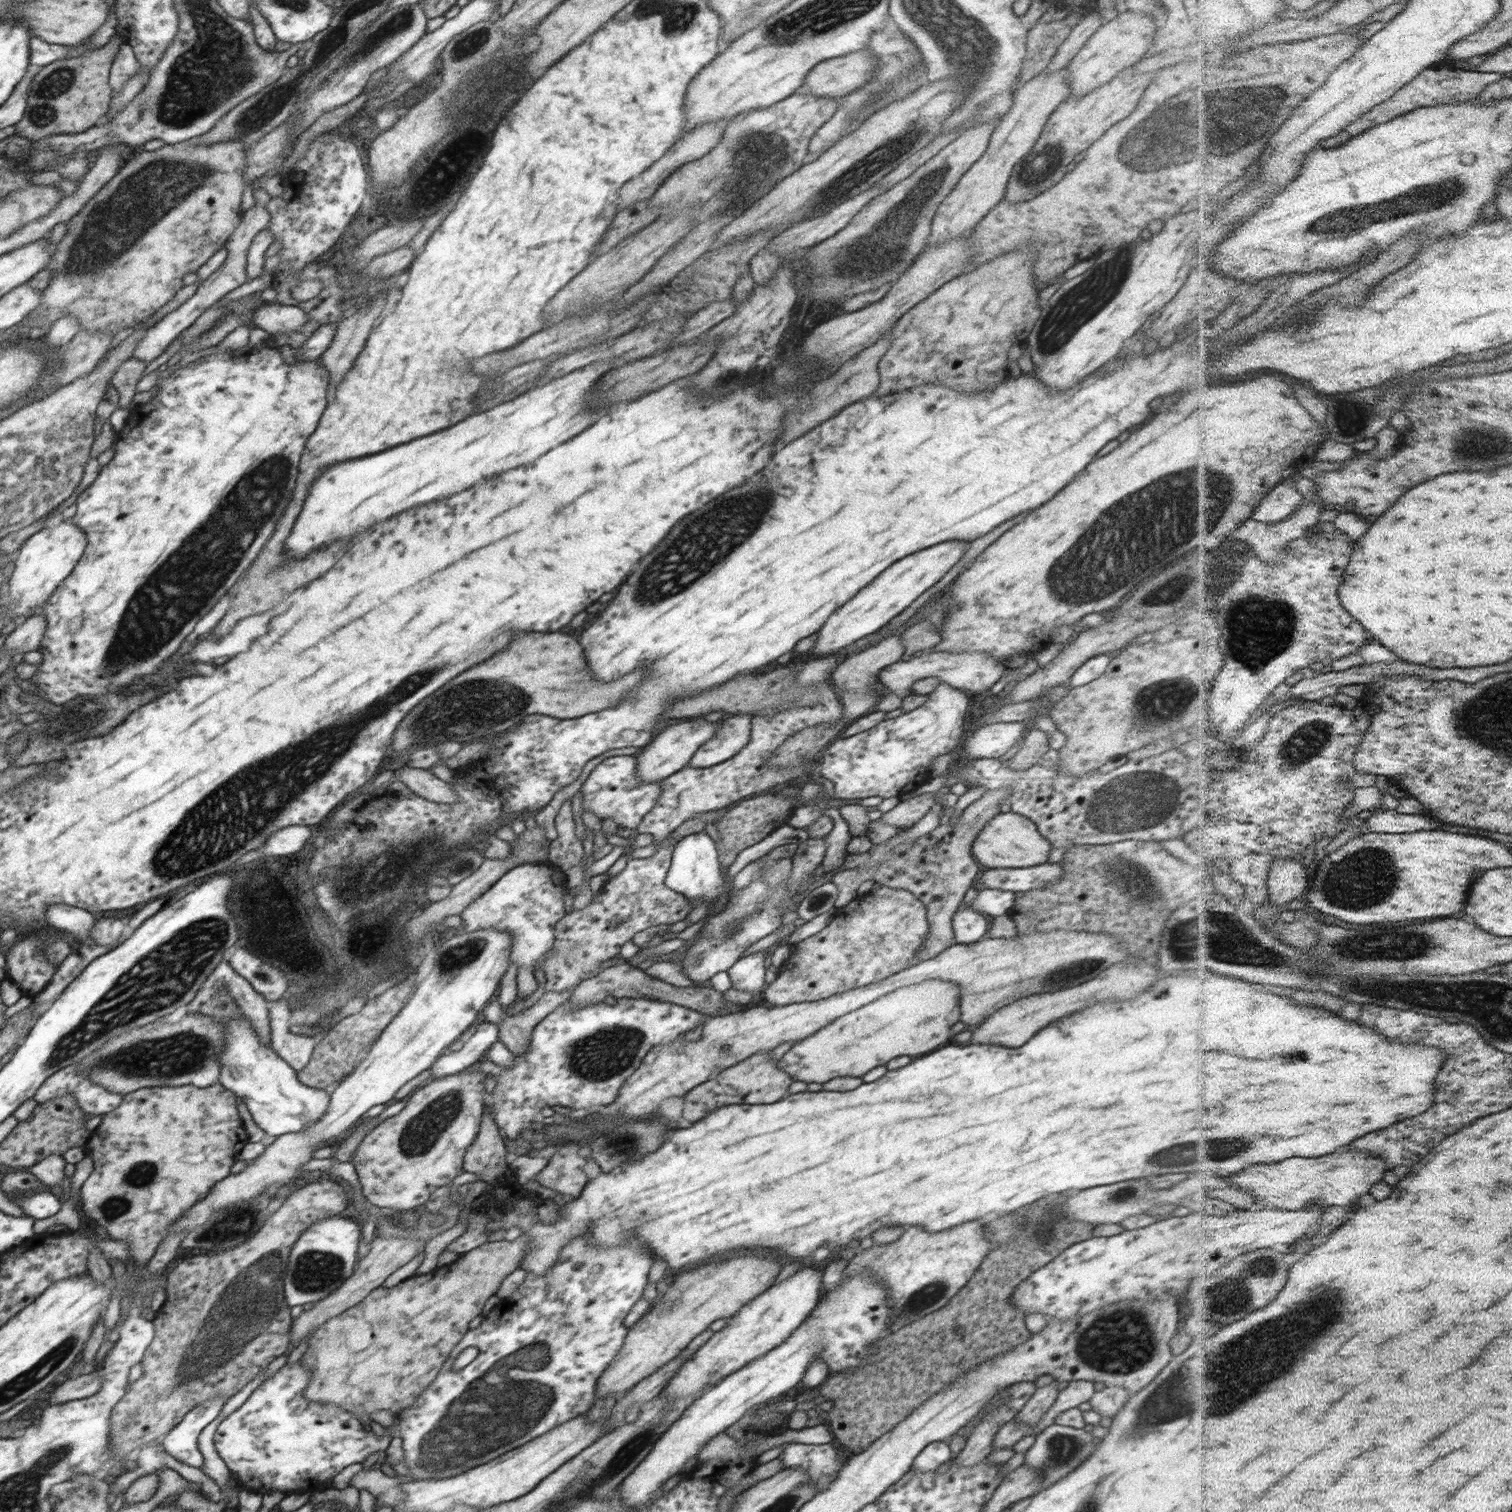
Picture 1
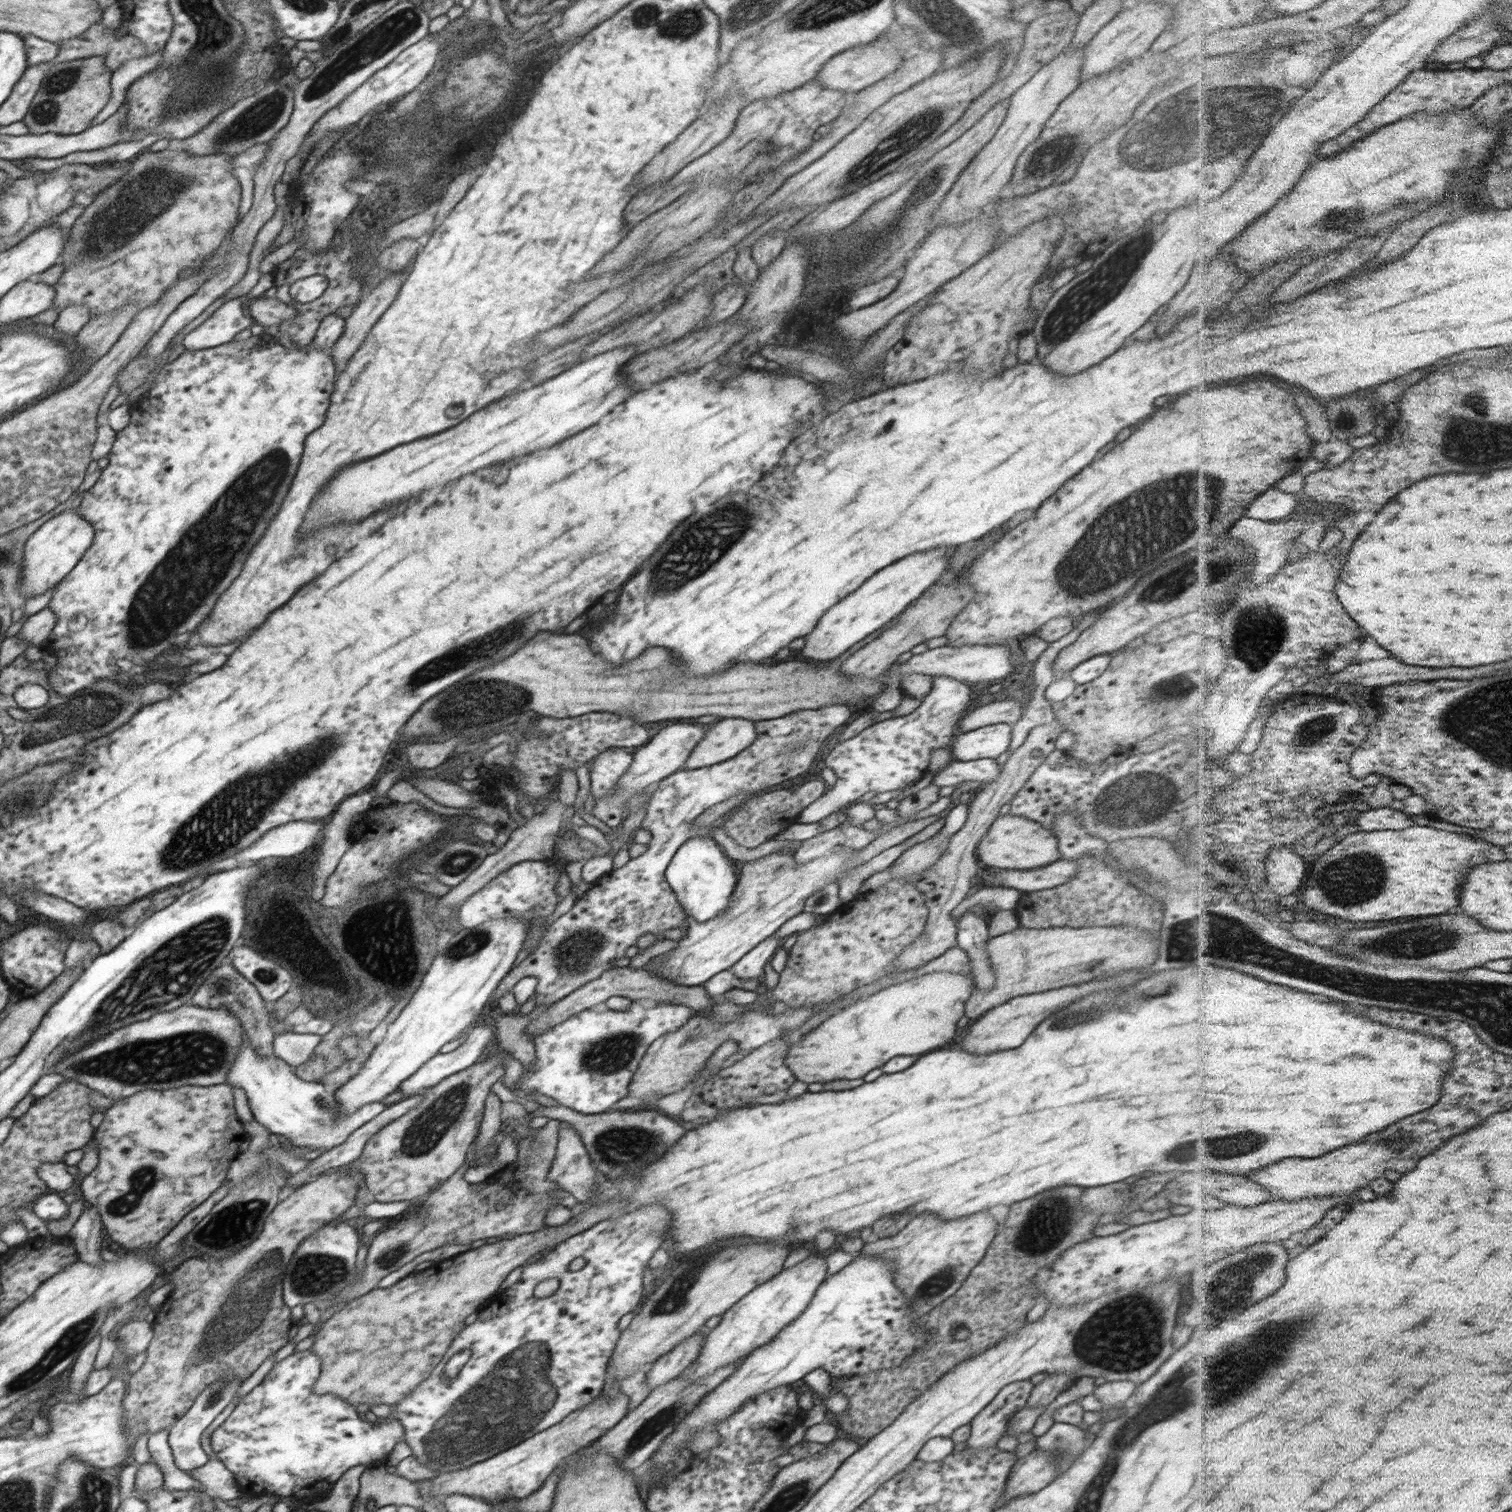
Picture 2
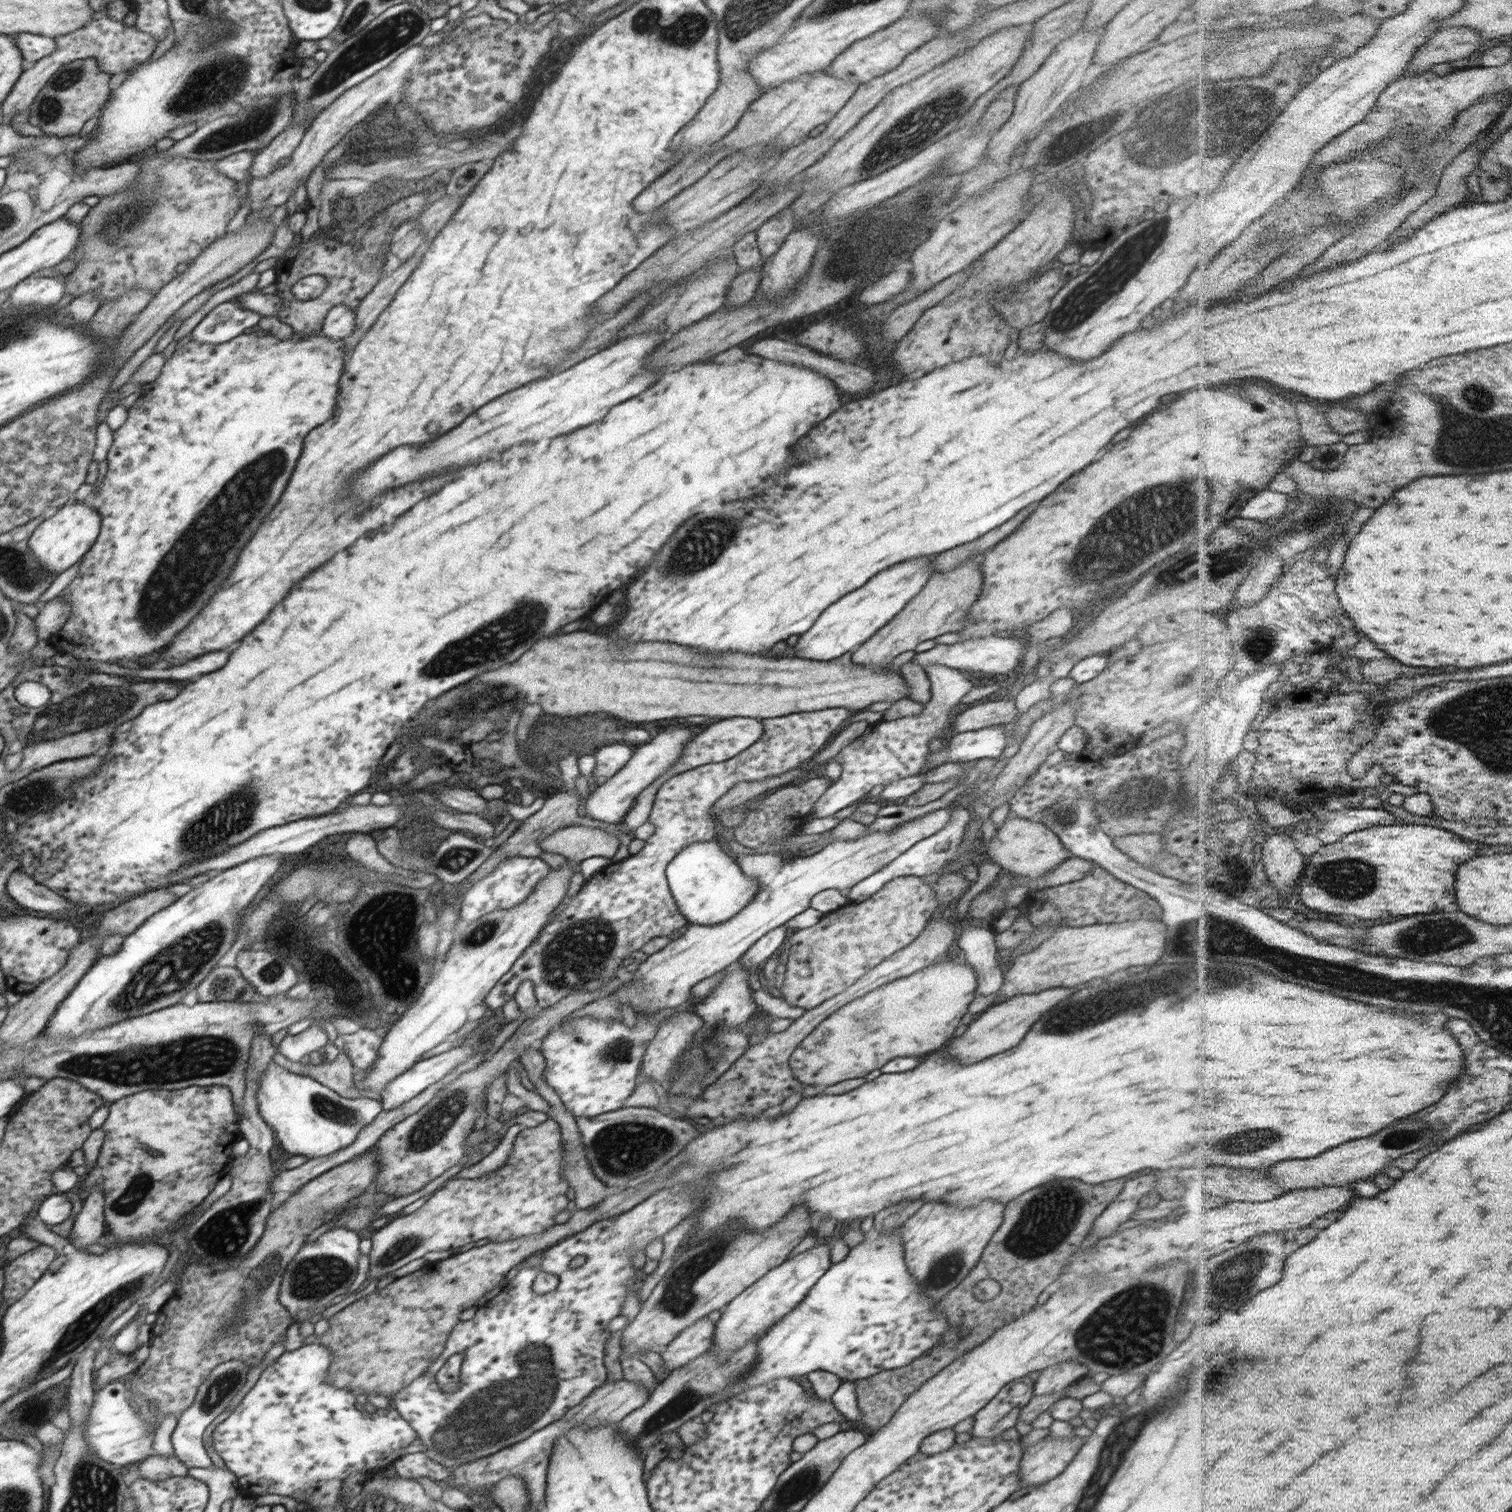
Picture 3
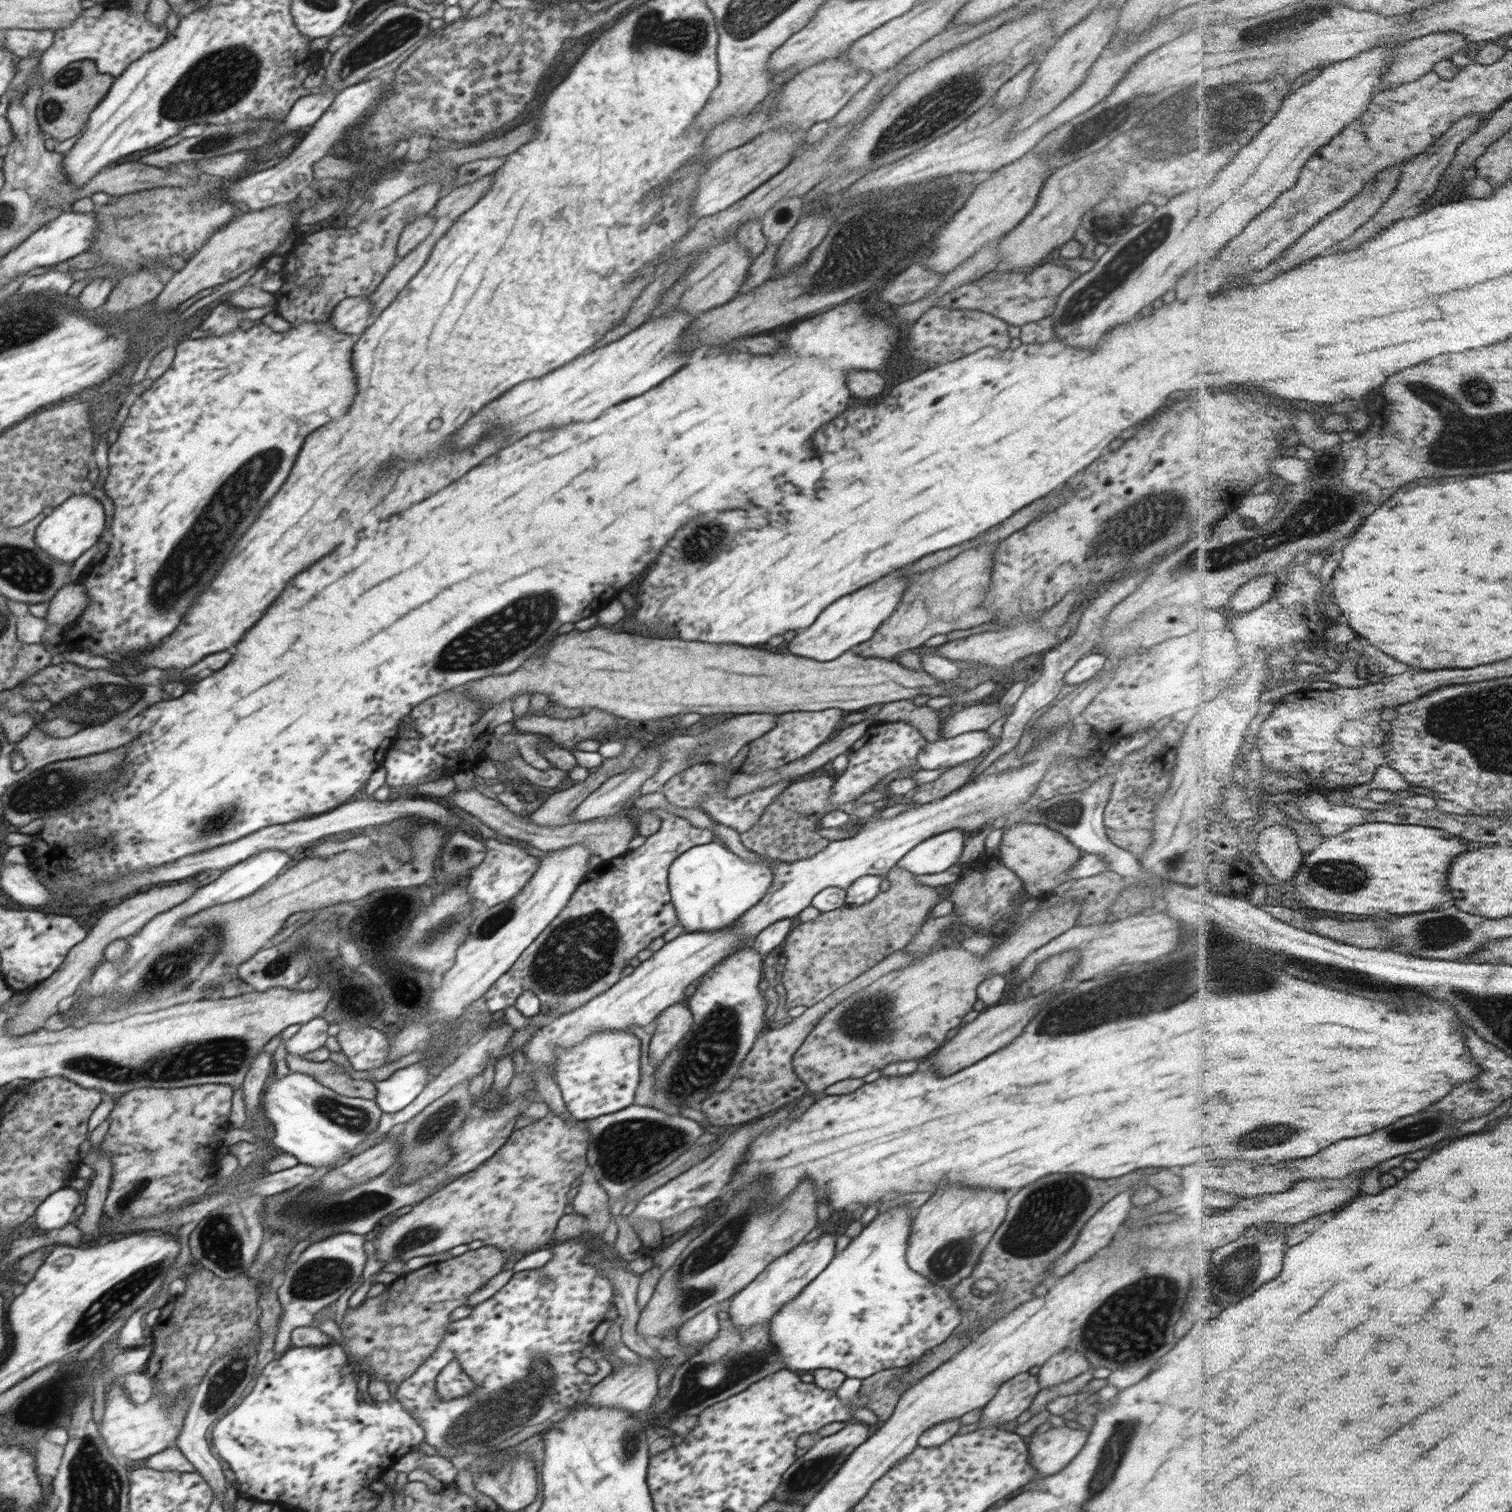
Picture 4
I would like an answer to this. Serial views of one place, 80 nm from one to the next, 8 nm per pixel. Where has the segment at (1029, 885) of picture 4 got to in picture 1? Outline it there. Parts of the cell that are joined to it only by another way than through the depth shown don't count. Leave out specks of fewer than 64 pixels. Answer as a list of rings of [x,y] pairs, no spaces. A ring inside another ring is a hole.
[[[1012,811],[993,816],[972,843],[972,854],[976,861],[990,869],[1026,868],[1046,863],[1051,849],[1051,844],[1040,834],[1032,820]]]

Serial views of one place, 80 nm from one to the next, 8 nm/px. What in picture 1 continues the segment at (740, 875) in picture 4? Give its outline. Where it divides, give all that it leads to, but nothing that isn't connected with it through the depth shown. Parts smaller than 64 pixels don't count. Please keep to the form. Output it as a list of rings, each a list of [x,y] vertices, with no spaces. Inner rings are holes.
[[[703,830],[690,834],[675,844],[665,885],[670,890],[684,895],[694,907],[718,898],[722,892],[730,889],[730,880],[726,871],[721,870],[717,845],[708,832]],[[700,896],[704,899],[700,899],[699,902]]]

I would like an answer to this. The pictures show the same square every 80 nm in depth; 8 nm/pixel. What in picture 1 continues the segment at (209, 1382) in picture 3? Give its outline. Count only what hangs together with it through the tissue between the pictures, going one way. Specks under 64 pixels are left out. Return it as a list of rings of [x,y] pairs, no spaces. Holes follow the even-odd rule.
[[[213,1396],[212,1400],[207,1400],[189,1410],[183,1419],[164,1436],[162,1442],[166,1453],[185,1465],[202,1467],[204,1456],[198,1449],[199,1434],[220,1414],[226,1400],[224,1396]]]

